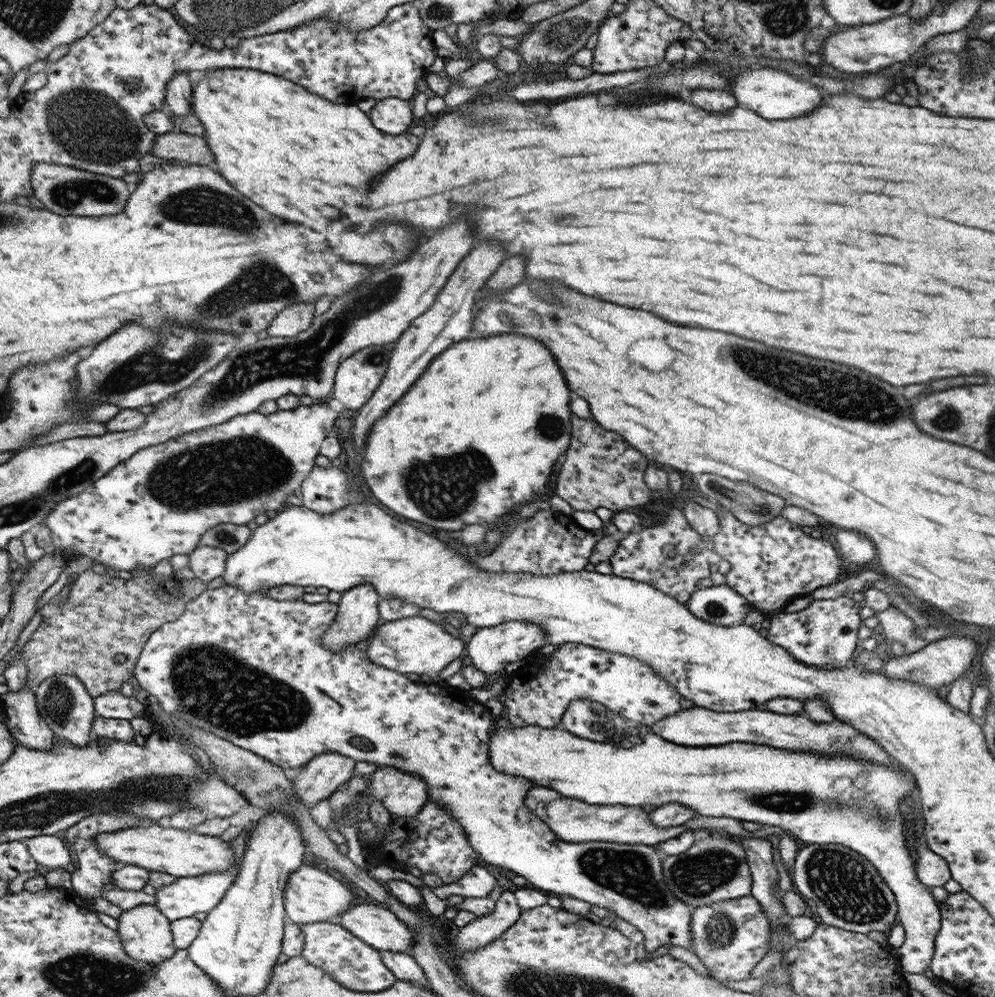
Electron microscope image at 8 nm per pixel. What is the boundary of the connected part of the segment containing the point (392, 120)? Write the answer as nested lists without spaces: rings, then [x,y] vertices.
[[[396,97],[377,100],[374,108],[368,112],[372,125],[380,132],[397,136],[408,132],[413,123],[412,101]]]

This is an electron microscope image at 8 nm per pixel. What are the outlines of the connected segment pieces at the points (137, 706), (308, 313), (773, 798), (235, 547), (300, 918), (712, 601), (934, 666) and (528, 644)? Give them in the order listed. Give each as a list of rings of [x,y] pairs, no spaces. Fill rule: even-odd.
[[[112,690],[96,697],[96,712],[102,718],[132,720],[144,716],[146,708],[137,698],[124,696],[121,691]]]
[[[294,304],[288,306],[284,312],[280,312],[280,316],[272,319],[267,332],[270,337],[291,337],[300,334],[300,332],[308,329],[314,322],[316,309],[314,304]]]
[[[498,720],[492,730],[488,757],[496,771],[528,778],[536,785],[552,788],[562,796],[588,804],[659,807],[680,803],[702,816],[728,817],[780,826],[793,838],[808,844],[846,846],[869,860],[896,896],[897,923],[904,927],[904,944],[895,952],[900,970],[912,974],[924,974],[928,970],[934,956],[935,938],[941,929],[942,913],[931,889],[916,876],[915,861],[906,845],[906,820],[899,806],[916,788],[914,775],[908,769],[878,765],[864,759],[854,759],[850,755],[836,755],[832,758],[818,753],[810,754],[808,751],[770,748],[764,744],[732,743],[692,748],[670,744],[652,732],[641,738],[640,744],[638,740],[633,740],[627,745],[630,748],[616,746],[612,741],[596,742],[573,736],[561,727],[544,729],[532,726],[520,729]]]
[[[232,523],[217,524],[205,531],[198,541],[199,546],[221,548],[228,554],[240,550],[252,535],[252,530],[246,525]]]
[[[302,866],[288,877],[288,884],[284,887],[284,900],[287,916],[299,925],[313,922],[324,922],[336,918],[338,912],[348,911],[354,905],[354,892],[350,892],[340,880],[332,878],[322,868]]]
[[[726,584],[699,589],[686,606],[697,618],[717,626],[742,624],[750,611],[748,602]]]
[[[951,636],[940,640],[929,642],[923,650],[910,654],[905,654],[884,664],[883,672],[890,679],[906,679],[922,683],[932,689],[945,688],[945,685],[951,686],[952,681],[964,675],[966,670],[971,666],[974,656],[978,652],[978,642],[971,636]]]
[[[511,621],[494,627],[480,628],[466,643],[468,658],[471,666],[482,673],[504,673],[506,666],[513,662],[524,661],[531,652],[542,648],[546,644],[543,631],[531,623]]]

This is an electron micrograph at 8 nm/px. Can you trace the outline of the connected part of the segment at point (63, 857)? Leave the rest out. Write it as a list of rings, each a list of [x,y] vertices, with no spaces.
[[[40,835],[22,840],[43,871],[70,869],[74,866],[71,847],[57,835]]]

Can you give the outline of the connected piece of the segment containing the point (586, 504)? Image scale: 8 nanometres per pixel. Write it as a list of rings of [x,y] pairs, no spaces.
[[[572,413],[570,444],[552,490],[573,509],[595,511],[602,507],[619,513],[650,501],[651,490],[644,478],[649,463],[644,453],[628,444],[619,433],[604,430],[593,418],[582,419]]]

